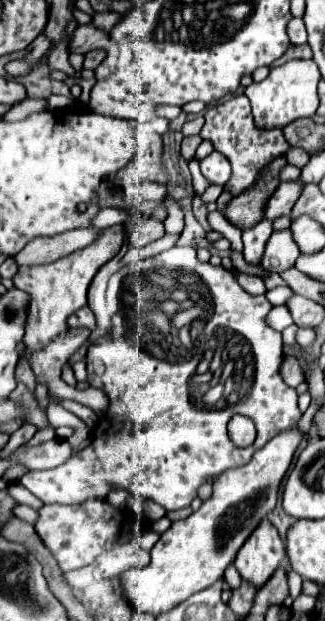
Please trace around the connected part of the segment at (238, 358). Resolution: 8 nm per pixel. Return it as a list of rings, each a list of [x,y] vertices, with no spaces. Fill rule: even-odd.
[[[174,246],[168,252],[162,252],[158,258],[152,260],[152,270],[186,270],[190,276],[196,276],[196,282],[204,282],[210,296],[212,296],[212,320],[204,326],[204,332],[200,336],[200,344],[197,356],[192,360],[178,362],[178,352],[172,360],[160,360],[154,356],[148,356],[140,352],[138,348],[132,348],[132,344],[122,342],[120,336],[102,338],[98,344],[92,344],[88,348],[86,356],[86,370],[88,370],[88,384],[104,390],[108,396],[108,411],[104,414],[106,423],[100,423],[100,436],[92,437],[92,440],[84,450],[76,452],[72,458],[68,458],[60,468],[52,470],[32,470],[26,476],[22,476],[20,484],[26,486],[36,498],[40,498],[44,504],[82,504],[86,500],[104,500],[112,490],[128,490],[130,494],[138,496],[140,500],[154,500],[166,510],[178,510],[190,506],[190,502],[196,498],[198,486],[206,480],[214,482],[214,476],[228,468],[244,466],[256,450],[260,450],[272,436],[282,432],[284,428],[290,428],[296,424],[302,416],[296,404],[296,390],[286,386],[280,376],[280,362],[284,358],[282,354],[282,334],[268,328],[264,322],[264,316],[272,310],[272,304],[266,300],[266,296],[252,296],[248,294],[232,272],[228,272],[222,266],[212,266],[210,262],[200,262],[196,258],[194,248],[182,248]],[[201,360],[208,360],[208,372],[198,374],[198,364]],[[204,376],[212,378],[214,384],[196,384],[194,378]],[[214,388],[220,388],[220,398],[216,402],[208,400],[206,394]],[[234,414],[248,416],[256,424],[256,440],[248,448],[238,448],[230,436],[228,436],[228,422]]]

